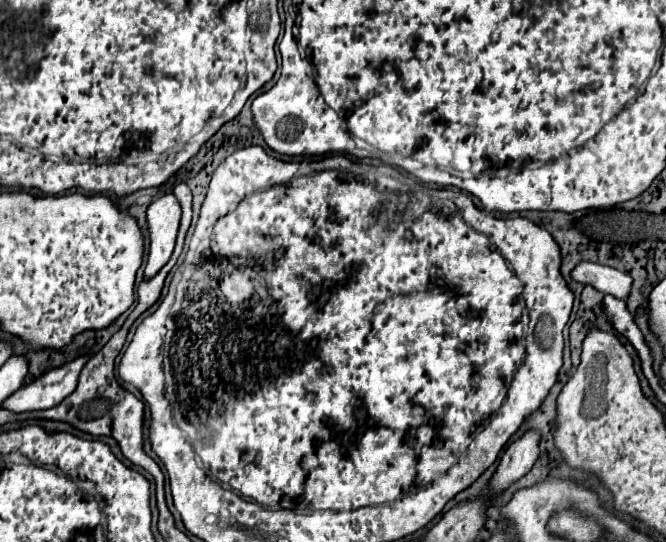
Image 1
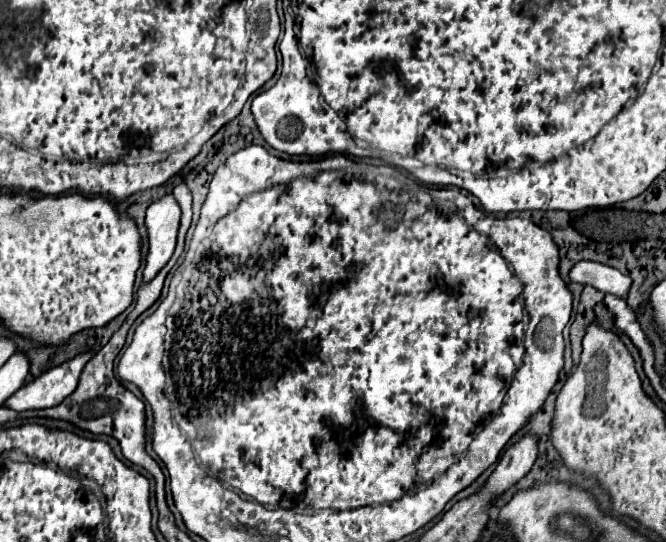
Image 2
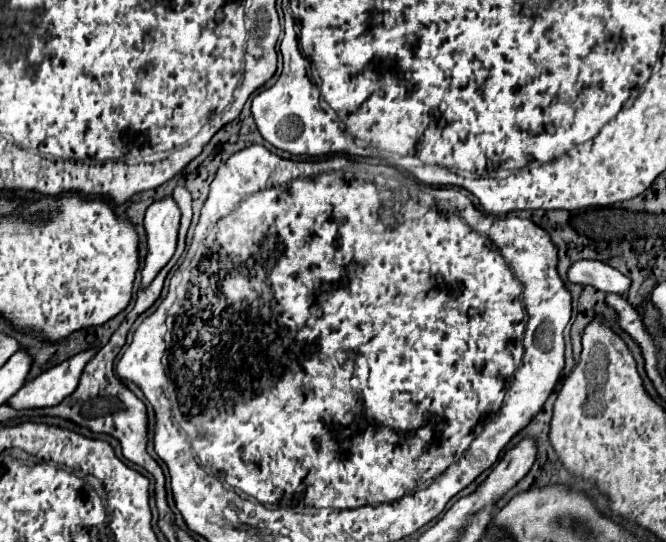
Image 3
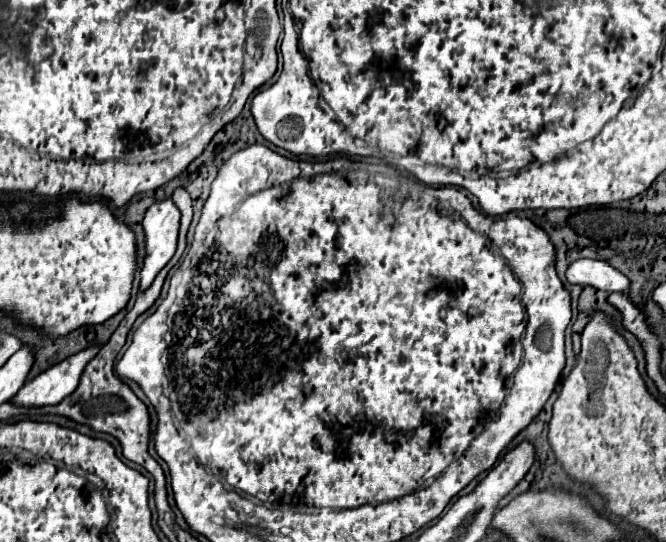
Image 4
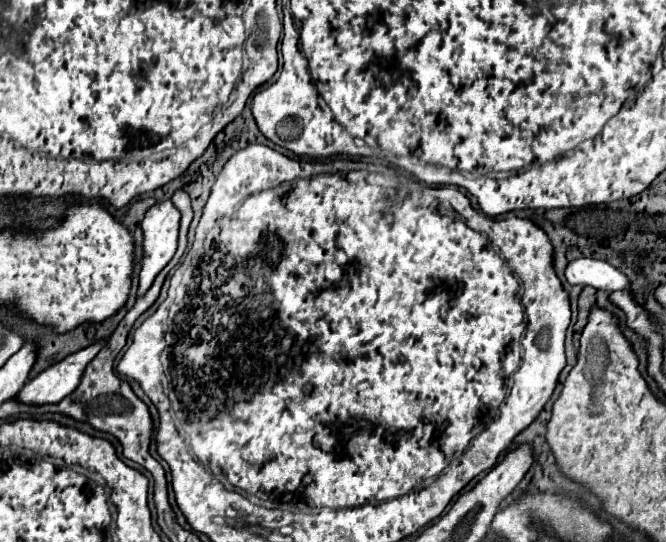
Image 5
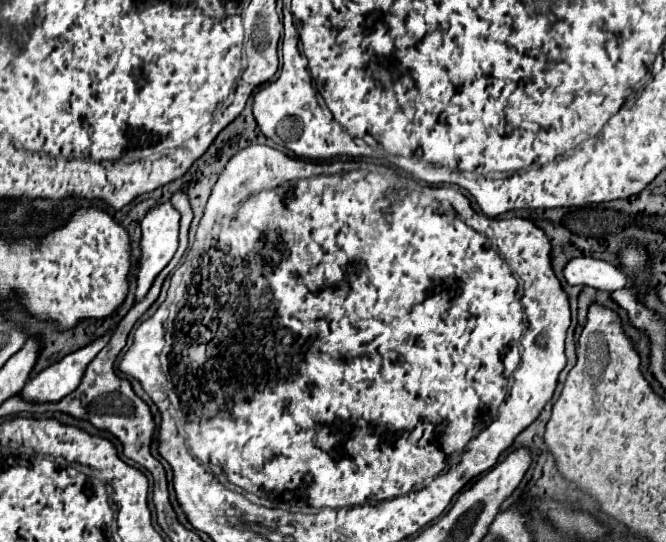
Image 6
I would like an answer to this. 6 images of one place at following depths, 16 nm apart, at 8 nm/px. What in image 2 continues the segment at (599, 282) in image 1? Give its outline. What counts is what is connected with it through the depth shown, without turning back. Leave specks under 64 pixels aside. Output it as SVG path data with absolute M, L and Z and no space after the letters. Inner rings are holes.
M580 260L570 268L570 282L578 282L584 286L590 284L604 294L616 294L622 298L626 298L630 290L630 278L626 274L592 260Z

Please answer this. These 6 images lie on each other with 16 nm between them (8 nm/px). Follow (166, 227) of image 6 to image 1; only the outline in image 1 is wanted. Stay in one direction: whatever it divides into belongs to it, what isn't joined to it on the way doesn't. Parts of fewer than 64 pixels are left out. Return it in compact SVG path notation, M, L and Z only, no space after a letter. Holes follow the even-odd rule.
M166 194L148 206L146 224L150 232L150 252L144 270L144 280L150 280L170 260L174 252L176 234L180 226L180 204L174 194Z

